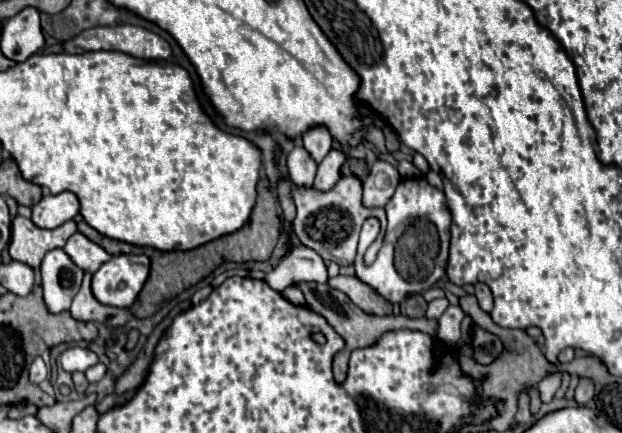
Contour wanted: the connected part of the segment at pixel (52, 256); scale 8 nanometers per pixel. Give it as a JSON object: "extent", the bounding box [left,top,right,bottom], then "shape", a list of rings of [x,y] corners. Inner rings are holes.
{"extent":[41,250,83,312],"shape":[[[61,250],[45,254],[41,262],[41,288],[49,312],[69,310],[73,296],[79,292],[83,270]]]}

